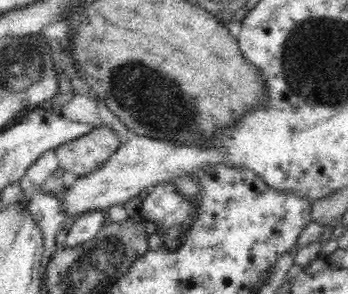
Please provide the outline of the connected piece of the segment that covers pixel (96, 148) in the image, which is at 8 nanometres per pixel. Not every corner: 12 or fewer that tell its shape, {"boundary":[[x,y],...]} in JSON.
{"boundary":[[102,124],[54,151],[60,172],[81,177],[120,145]]}

